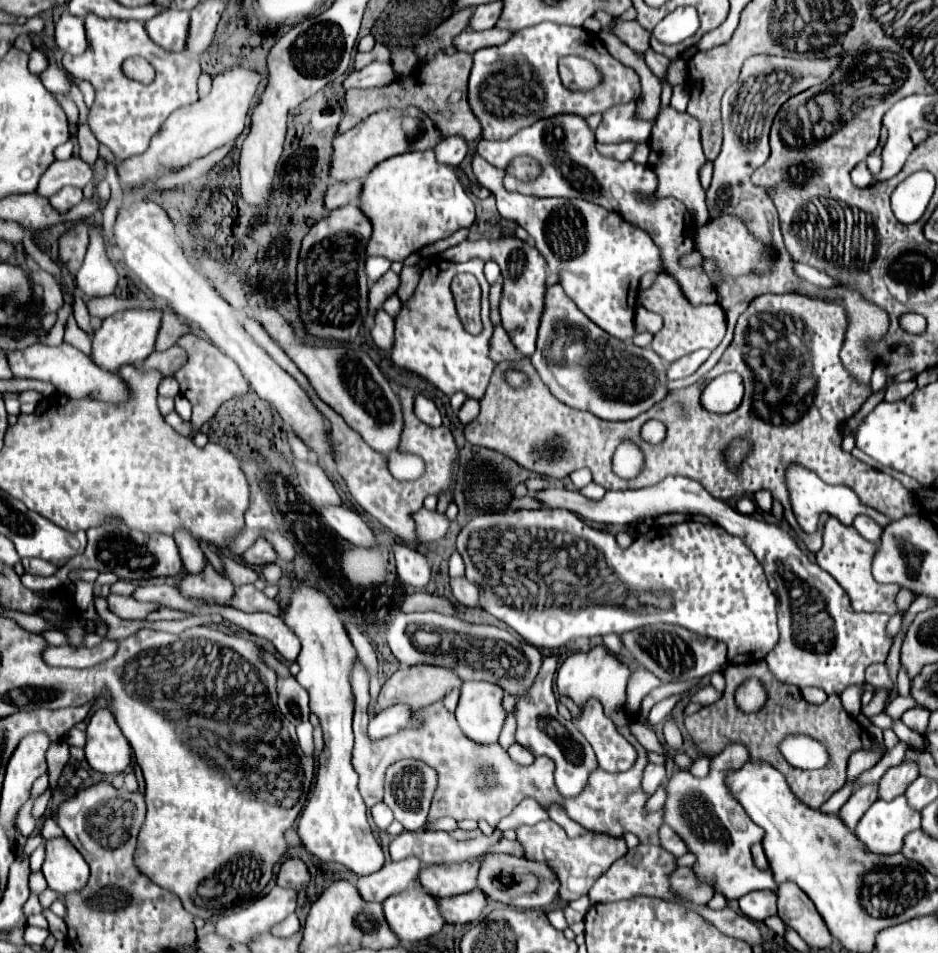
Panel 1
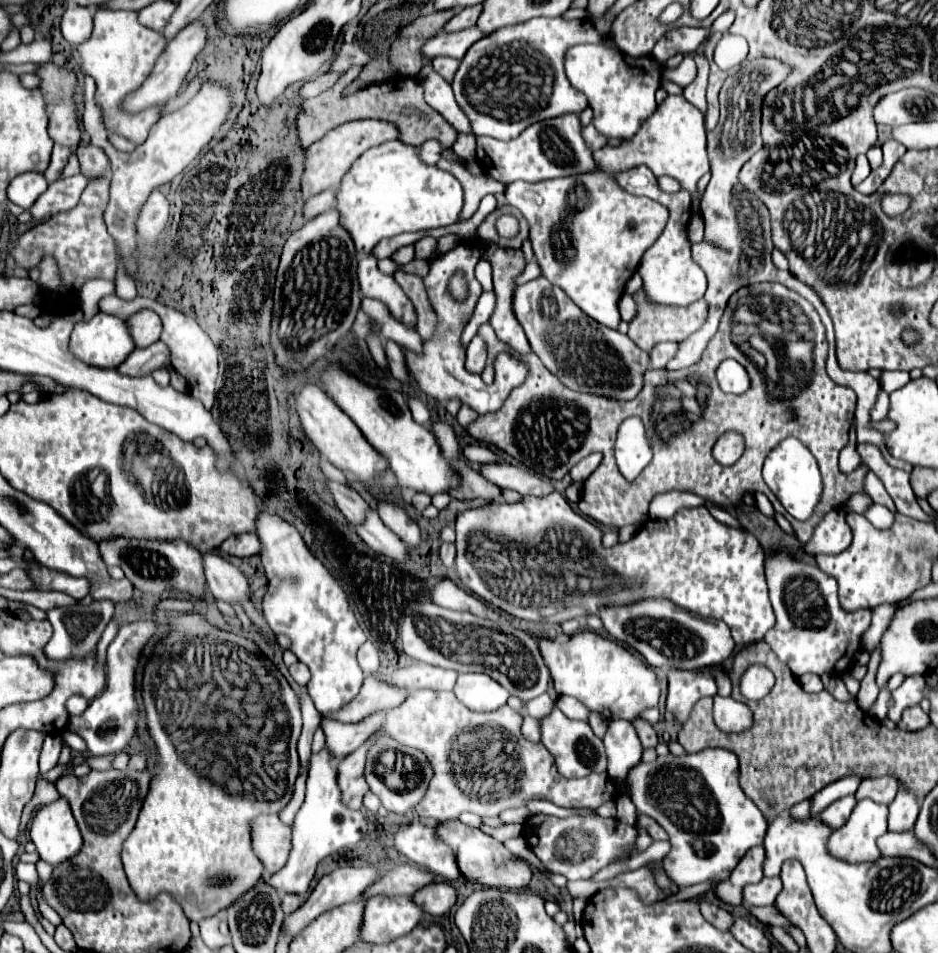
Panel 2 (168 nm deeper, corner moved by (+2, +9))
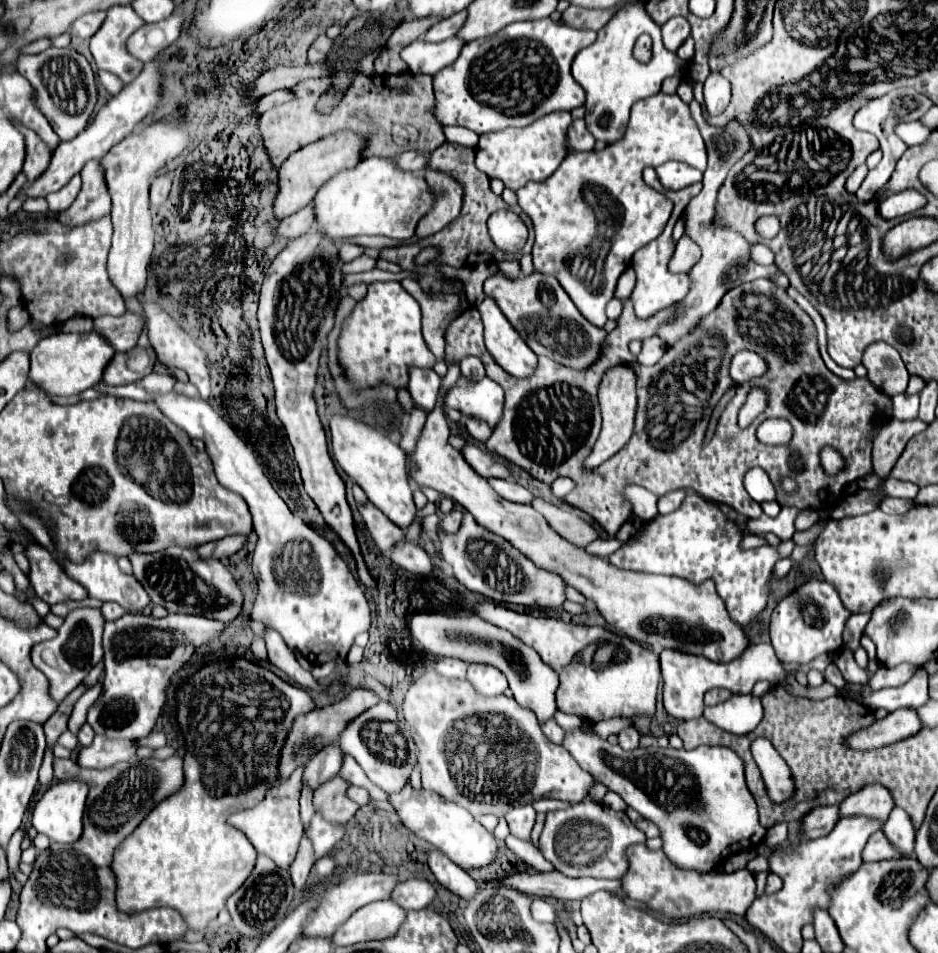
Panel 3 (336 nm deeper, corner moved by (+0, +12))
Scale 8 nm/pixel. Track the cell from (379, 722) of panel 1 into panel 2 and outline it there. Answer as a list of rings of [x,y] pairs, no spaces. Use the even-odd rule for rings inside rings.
[[[381,713],[369,715],[359,723],[341,723],[327,717],[321,719],[321,729],[325,731],[327,737],[325,745],[337,759],[343,759],[351,751],[355,751],[355,747],[363,745],[365,739],[369,739],[371,735],[375,735],[375,731],[379,731],[379,727],[381,727]]]

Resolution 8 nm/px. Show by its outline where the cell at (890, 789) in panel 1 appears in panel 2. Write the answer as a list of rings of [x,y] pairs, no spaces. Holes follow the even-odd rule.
[[[883,775],[883,777],[867,777],[861,781],[855,797],[857,801],[869,797],[877,803],[885,803],[889,805],[899,789],[899,779],[895,775]]]

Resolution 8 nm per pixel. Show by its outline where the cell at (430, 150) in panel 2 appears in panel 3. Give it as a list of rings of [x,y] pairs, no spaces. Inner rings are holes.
[[[403,152],[401,156],[395,158],[397,166],[401,170],[409,170],[409,172],[423,172],[427,168],[427,162],[429,162],[429,156],[427,154],[421,154],[421,152]]]

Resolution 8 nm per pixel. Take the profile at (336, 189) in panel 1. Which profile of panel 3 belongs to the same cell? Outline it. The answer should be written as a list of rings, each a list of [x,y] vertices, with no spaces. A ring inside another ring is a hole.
[[[305,206],[303,210],[295,212],[293,216],[287,216],[279,222],[279,226],[275,228],[275,234],[287,240],[295,240],[297,236],[307,234],[313,228],[315,220],[313,220],[313,208]]]

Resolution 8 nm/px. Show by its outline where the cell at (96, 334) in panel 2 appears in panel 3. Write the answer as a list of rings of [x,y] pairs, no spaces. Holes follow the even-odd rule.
[[[95,330],[89,334],[57,332],[57,334],[41,340],[31,350],[29,382],[51,396],[75,396],[87,388],[95,386],[101,380],[103,370],[109,364],[109,360],[113,358],[113,354],[115,354],[115,350]]]

